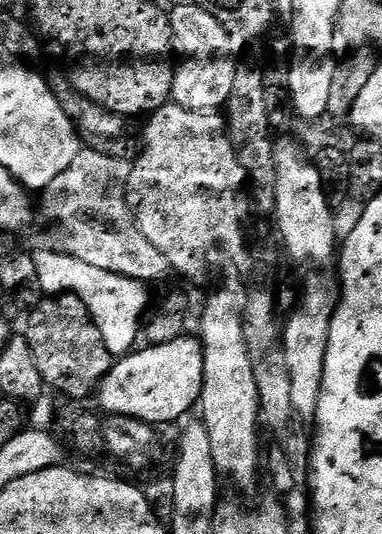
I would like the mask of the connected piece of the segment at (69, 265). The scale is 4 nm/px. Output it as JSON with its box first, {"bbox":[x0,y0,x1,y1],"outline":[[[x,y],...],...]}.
{"bbox":[34,250,145,357],"outline":[[[37,250],[35,254],[34,278],[45,296],[69,294],[80,298],[92,314],[92,321],[101,330],[102,341],[112,356],[123,357],[137,346],[136,338],[141,338],[142,320],[145,318],[145,284],[139,283],[137,279],[127,279],[121,275],[106,273],[102,269],[94,269],[94,265],[86,265],[86,261],[59,255],[57,251]]]}

